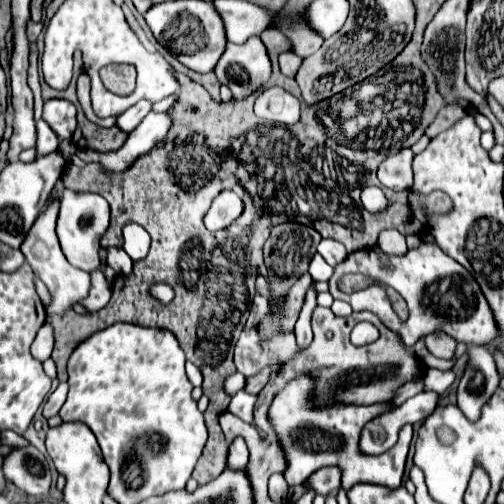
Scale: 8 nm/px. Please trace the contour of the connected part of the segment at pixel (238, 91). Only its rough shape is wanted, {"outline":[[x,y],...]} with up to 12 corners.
{"outline":[[260,37],[228,43],[214,67],[238,99],[270,79]]}

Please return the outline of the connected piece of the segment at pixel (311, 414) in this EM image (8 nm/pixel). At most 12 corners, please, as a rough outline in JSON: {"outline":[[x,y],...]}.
{"outline":[[296,377],[270,407],[290,487],[340,463],[342,487],[400,487],[412,425],[384,455],[360,427],[390,405],[320,409]]}

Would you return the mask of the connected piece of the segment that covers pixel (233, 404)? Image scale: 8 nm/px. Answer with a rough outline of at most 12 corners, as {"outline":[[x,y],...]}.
{"outline":[[238,391],[228,411],[246,423],[254,423],[256,395]]}

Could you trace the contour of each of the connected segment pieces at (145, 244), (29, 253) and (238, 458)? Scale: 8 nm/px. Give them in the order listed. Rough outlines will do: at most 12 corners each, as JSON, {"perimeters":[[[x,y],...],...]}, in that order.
{"perimeters":[[[136,223],[122,229],[122,249],[132,261],[150,251],[150,235]],[[58,207],[40,214],[20,251],[54,301],[72,309],[90,273],[72,267],[54,233]],[[242,437],[228,447],[226,469],[248,465],[248,447]]]}

